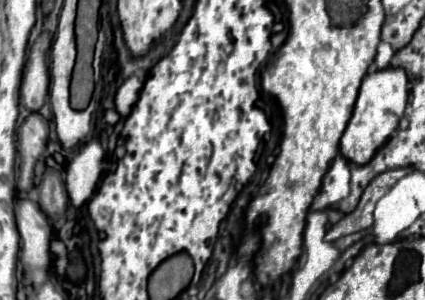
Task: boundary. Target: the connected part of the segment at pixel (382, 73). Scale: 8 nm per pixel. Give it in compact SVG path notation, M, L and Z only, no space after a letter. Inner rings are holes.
M388 67L388 69L380 69L374 73L368 73L362 79L360 91L358 91L358 99L354 103L354 111L352 117L344 129L344 135L340 139L340 153L356 163L356 165L364 165L372 159L372 155L376 153L376 149L392 135L392 131L398 127L404 109L408 103L408 77L406 71L400 67Z

